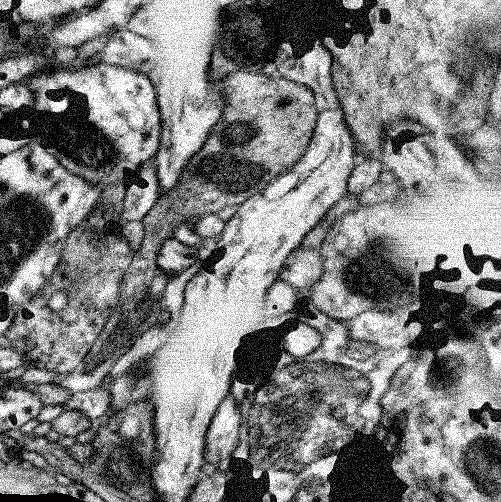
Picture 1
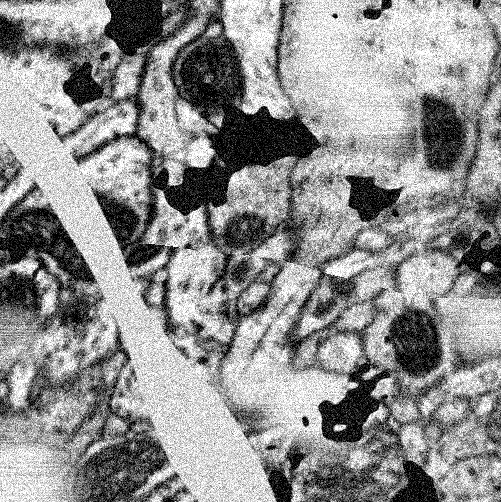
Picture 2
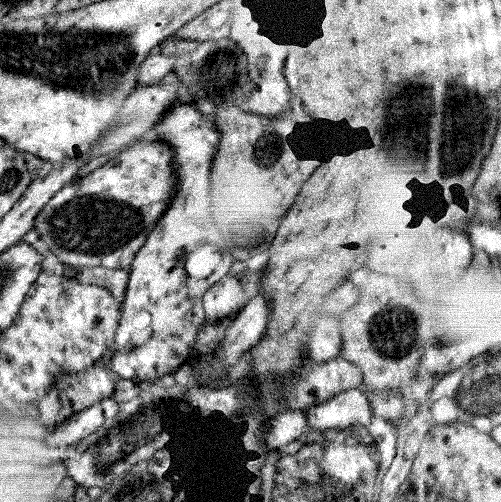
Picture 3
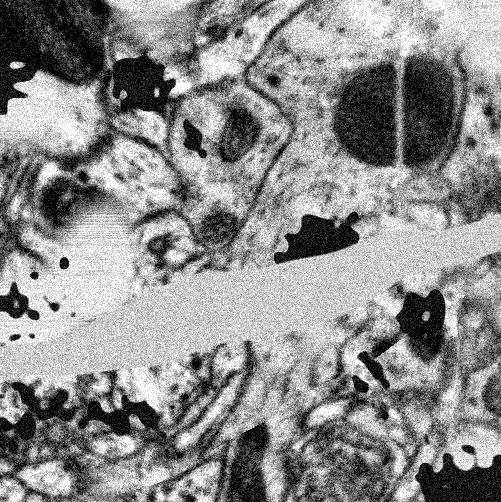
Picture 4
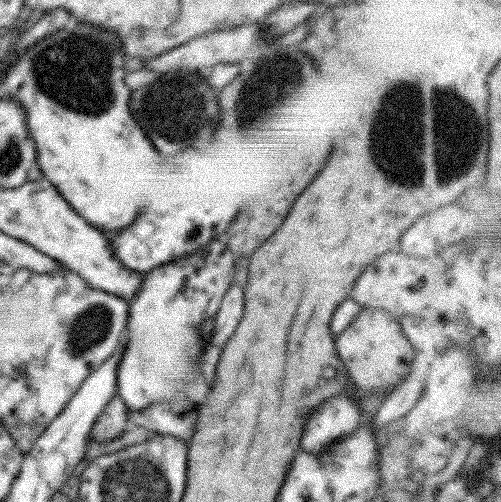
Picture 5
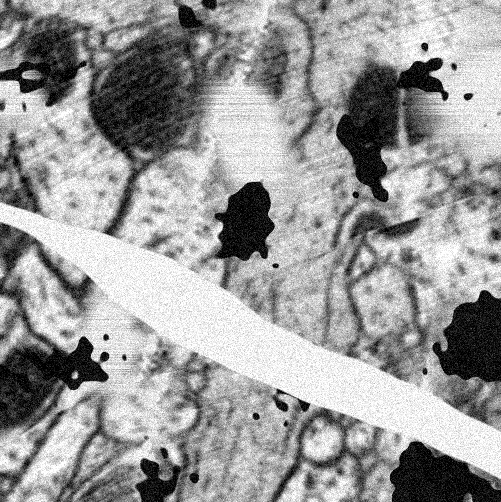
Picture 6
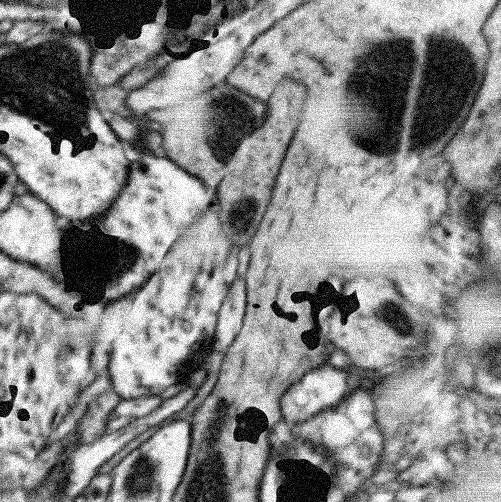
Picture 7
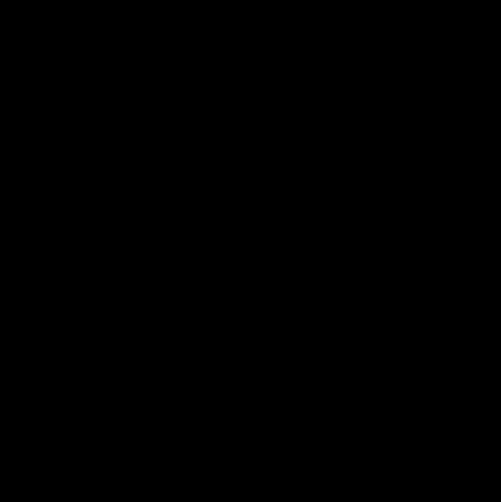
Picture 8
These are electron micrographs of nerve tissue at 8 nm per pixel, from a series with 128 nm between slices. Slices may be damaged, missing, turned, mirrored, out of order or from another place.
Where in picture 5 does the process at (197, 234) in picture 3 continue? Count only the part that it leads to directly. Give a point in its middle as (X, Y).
(172, 320)

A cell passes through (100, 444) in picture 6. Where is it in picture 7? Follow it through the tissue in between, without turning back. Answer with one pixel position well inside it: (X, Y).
(93, 426)

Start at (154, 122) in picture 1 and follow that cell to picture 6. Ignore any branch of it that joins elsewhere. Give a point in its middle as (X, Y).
(167, 215)

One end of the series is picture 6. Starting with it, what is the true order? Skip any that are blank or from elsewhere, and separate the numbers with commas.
6, 5, 7, 4, 3, 2, 1

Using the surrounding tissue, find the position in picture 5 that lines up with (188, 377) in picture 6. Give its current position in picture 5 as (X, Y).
(201, 379)

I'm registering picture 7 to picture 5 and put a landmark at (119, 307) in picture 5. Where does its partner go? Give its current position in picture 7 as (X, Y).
(88, 337)

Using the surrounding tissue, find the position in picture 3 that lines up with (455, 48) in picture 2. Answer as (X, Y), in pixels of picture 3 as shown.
(485, 33)

